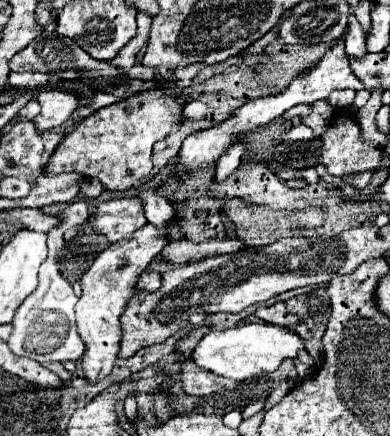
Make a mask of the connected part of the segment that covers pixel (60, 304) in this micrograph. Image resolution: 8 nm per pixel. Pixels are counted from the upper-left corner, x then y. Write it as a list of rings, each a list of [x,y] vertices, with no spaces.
[[[82,195],[74,203],[70,203],[60,219],[60,225],[48,233],[48,259],[40,267],[40,285],[38,289],[22,303],[18,313],[14,315],[14,329],[8,339],[8,347],[14,355],[22,355],[28,359],[34,359],[38,363],[46,361],[78,361],[84,353],[84,345],[76,331],[76,319],[74,319],[74,305],[78,303],[78,297],[72,291],[72,285],[62,277],[60,265],[58,265],[58,253],[64,249],[64,233],[76,225],[86,223],[88,219],[88,203]]]

